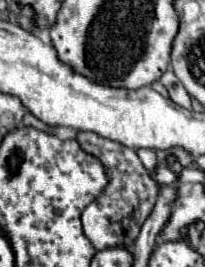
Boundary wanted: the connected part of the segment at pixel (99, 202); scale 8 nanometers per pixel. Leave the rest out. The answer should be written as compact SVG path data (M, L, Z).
M78 131L76 141L80 143L82 151L88 151L88 155L100 159L108 175L108 185L104 193L100 193L100 197L82 211L84 235L90 239L96 251L112 245L126 245L126 247L132 245L136 241L136 235L140 233L142 223L146 221L156 203L158 195L156 181L146 173L134 149L128 149L116 141L104 139L90 131Z

